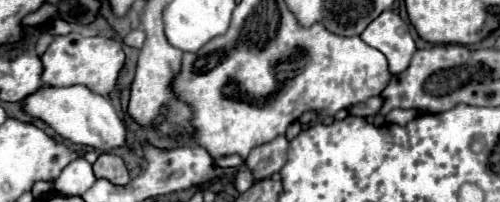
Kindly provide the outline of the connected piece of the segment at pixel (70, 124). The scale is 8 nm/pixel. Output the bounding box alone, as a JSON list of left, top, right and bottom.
[22,86,126,152]

